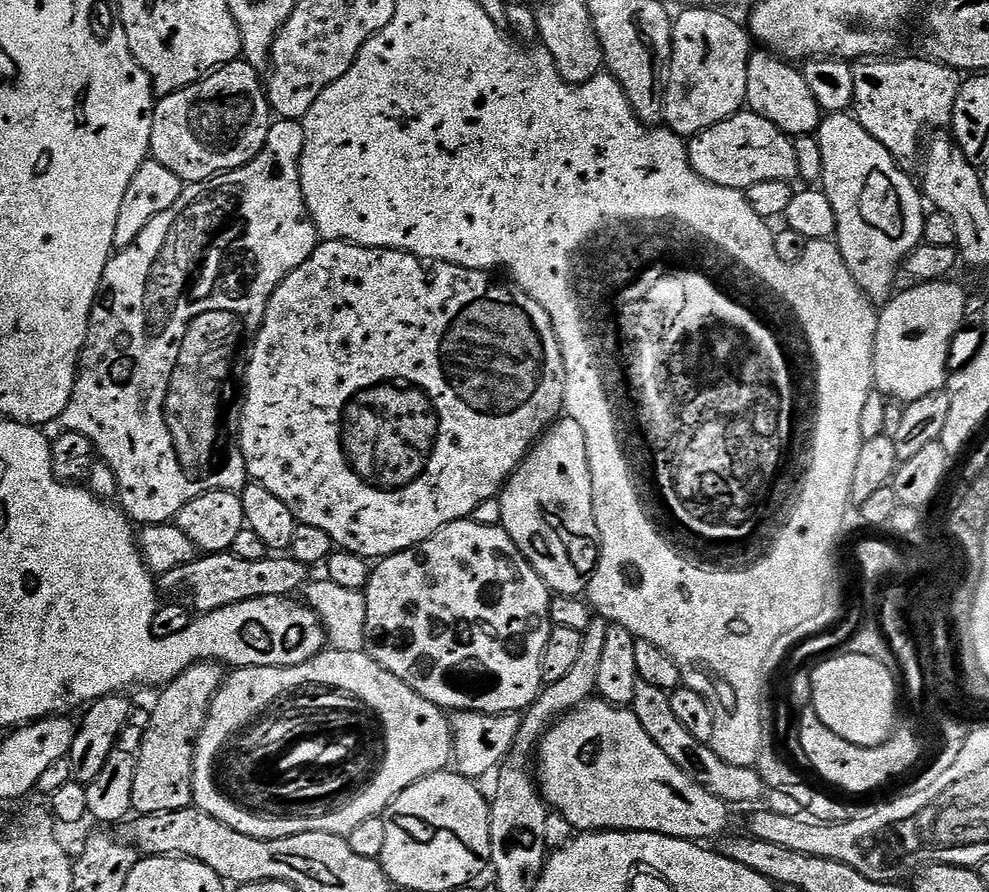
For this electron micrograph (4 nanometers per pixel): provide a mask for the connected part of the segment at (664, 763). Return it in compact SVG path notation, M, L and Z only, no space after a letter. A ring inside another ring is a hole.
M593 698L565 712L540 739L534 776L549 809L560 812L562 818L581 833L653 832L679 840L712 842L708 840L715 841L729 831L729 805L686 778L686 774L658 750L650 734L642 730L631 707L618 708Z

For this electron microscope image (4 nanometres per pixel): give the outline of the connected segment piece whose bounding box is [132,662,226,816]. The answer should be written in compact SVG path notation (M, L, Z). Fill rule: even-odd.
M205 662L190 666L178 678L159 689L160 697L152 708L144 741L136 756L132 812L145 816L162 810L182 810L193 807L192 771L196 740L211 710L211 702L226 679L219 663Z

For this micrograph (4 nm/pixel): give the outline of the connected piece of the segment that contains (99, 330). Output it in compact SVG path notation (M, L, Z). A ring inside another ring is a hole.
M273 119L270 130L266 134L266 146L262 146L262 150L249 164L233 172L223 172L221 176L216 176L213 180L203 180L197 184L187 185L178 198L178 202L174 202L174 206L170 206L170 210L155 216L146 226L146 230L142 230L142 234L138 234L138 238L134 238L134 242L130 242L130 246L119 249L108 260L106 270L102 274L100 293L96 295L96 301L88 319L88 333L84 339L84 349L80 352L80 363L76 370L76 385L72 391L70 402L60 419L65 423L67 431L76 431L92 440L99 459L108 464L110 470L114 470L114 478L118 478L118 490L120 491L119 507L124 515L137 525L167 524L175 521L176 515L180 513L182 506L186 506L186 502L207 492L235 492L239 494L243 492L245 484L249 483L250 477L246 470L246 462L238 456L230 458L228 470L224 470L220 474L214 474L214 472L206 474L206 464L204 464L204 472L202 474L198 472L198 476L194 472L194 480L190 480L182 468L176 442L174 442L174 452L170 452L168 430L160 430L160 416L166 424L166 420L168 420L166 414L170 410L164 408L164 404L168 404L164 400L168 400L170 394L176 398L168 406L176 406L176 400L180 396L180 400L188 400L188 406L186 406L188 414L198 416L198 412L200 412L200 416L202 416L204 414L202 410L210 406L210 378L220 380L222 376L244 376L252 344L256 341L257 334L260 333L260 327L266 314L266 306L270 302L274 290L291 272L298 270L298 266L302 266L302 262L306 262L306 258L310 258L310 254L314 254L318 243L316 223L308 212L300 185L300 159L305 142L306 134L301 121Z

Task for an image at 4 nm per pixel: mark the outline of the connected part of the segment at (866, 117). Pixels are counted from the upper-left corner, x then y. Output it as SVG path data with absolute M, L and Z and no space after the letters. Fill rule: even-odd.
M869 56L867 60L857 60L852 64L854 74L854 102L852 108L856 121L858 121L896 160L901 168L911 169L911 164L921 159L922 140L920 135L927 128L932 130L944 130L952 123L954 114L954 102L958 98L958 90L962 83L962 76L957 69L948 68L931 58L919 60L916 56L908 56L905 60L892 60L893 58L881 58Z

